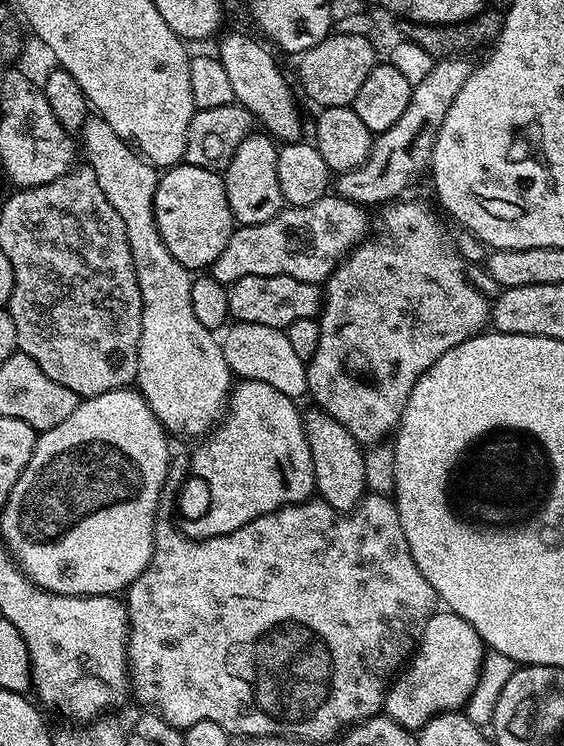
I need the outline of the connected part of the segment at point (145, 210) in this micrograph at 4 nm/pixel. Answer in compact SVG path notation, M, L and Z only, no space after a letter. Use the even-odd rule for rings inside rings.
M98 114L89 115L82 129L82 156L87 167L94 170L94 178L98 178L98 186L102 186L102 194L110 201L110 206L118 210L118 218L126 226L126 238L130 242L130 258L134 258L134 274L138 278L138 286L142 294L142 334L138 342L138 370L134 381L135 387L146 398L150 410L158 418L169 437L189 436L199 441L207 437L219 425L226 415L226 405L234 387L234 377L224 357L221 341L214 337L213 329L202 326L190 307L190 286L194 276L189 269L178 262L166 250L166 242L162 242L160 231L154 218L154 194L158 172L149 164L127 140L122 139L114 130L110 130L107 122Z

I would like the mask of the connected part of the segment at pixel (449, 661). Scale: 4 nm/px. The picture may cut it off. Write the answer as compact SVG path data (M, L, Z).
M437 610L426 622L420 642L406 667L393 679L388 693L384 696L383 711L394 722L398 722L398 726L419 730L440 712L463 709L478 682L485 655L486 645L483 638L478 634L478 630L474 630L474 626L470 626L470 622L466 622L466 618L447 610Z

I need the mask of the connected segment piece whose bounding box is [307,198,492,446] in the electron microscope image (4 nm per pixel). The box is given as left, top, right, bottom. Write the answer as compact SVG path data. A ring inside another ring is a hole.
M401 198L385 207L384 212L384 233L380 240L365 239L363 244L356 245L351 252L345 256L344 261L332 271L322 288L322 307L318 313L320 322L320 333L318 334L318 350L314 350L314 358L307 361L308 365L308 396L316 399L319 411L325 412L330 418L342 422L350 434L361 446L375 446L387 441L395 433L404 407L408 401L408 395L414 390L418 378L446 354L446 350L454 350L462 342L466 342L471 336L478 336L489 327L492 318L492 304L487 300L474 285L468 281L468 276L464 273L466 264L461 259L454 247L453 241L448 241L448 236L444 233L444 228L440 225L440 220L424 204L419 204L416 200Z

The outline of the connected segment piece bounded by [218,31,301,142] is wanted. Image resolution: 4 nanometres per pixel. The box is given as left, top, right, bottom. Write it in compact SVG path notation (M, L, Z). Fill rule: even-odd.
M226 32L219 37L221 40L218 59L222 62L230 87L234 90L235 103L241 104L252 116L253 121L259 127L260 124L264 127L261 129L271 136L273 141L299 141L301 139L300 112L296 109L292 88L288 85L283 70L276 65L271 54L267 52L269 49L255 35L252 37L244 32Z

